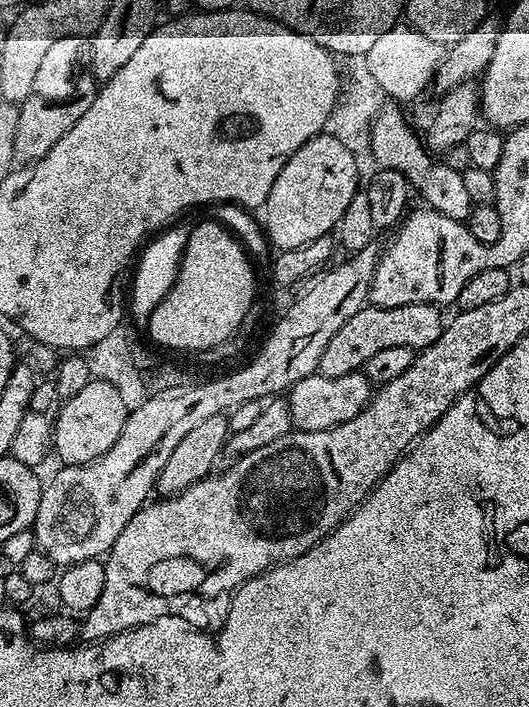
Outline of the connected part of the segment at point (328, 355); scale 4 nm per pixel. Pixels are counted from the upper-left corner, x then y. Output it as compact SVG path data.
M435 303L407 304L393 308L377 308L365 306L330 338L326 350L322 350L322 358L318 369L319 375L338 378L342 374L359 372L365 362L378 354L378 350L387 350L390 346L410 346L413 350L428 348L444 332L445 317L440 317L441 309Z

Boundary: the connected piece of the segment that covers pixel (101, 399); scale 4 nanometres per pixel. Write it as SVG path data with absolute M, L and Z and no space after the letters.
M91 379L74 398L65 399L55 413L54 452L55 455L60 455L59 463L64 466L89 464L106 454L106 450L110 450L110 446L118 442L118 434L122 434L122 426L129 411L122 402L122 394L118 394L118 390L110 386L110 382Z

